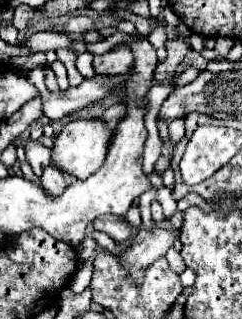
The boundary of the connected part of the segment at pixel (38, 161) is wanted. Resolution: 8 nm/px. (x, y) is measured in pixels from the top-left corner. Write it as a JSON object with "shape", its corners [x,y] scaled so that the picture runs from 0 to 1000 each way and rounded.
{"shape":[[[112,442],[103,448],[103,492],[112,492],[136,542],[153,555],[169,555],[178,530],[211,511],[211,467],[194,467],[186,455],[169,455],[153,442]]]}

